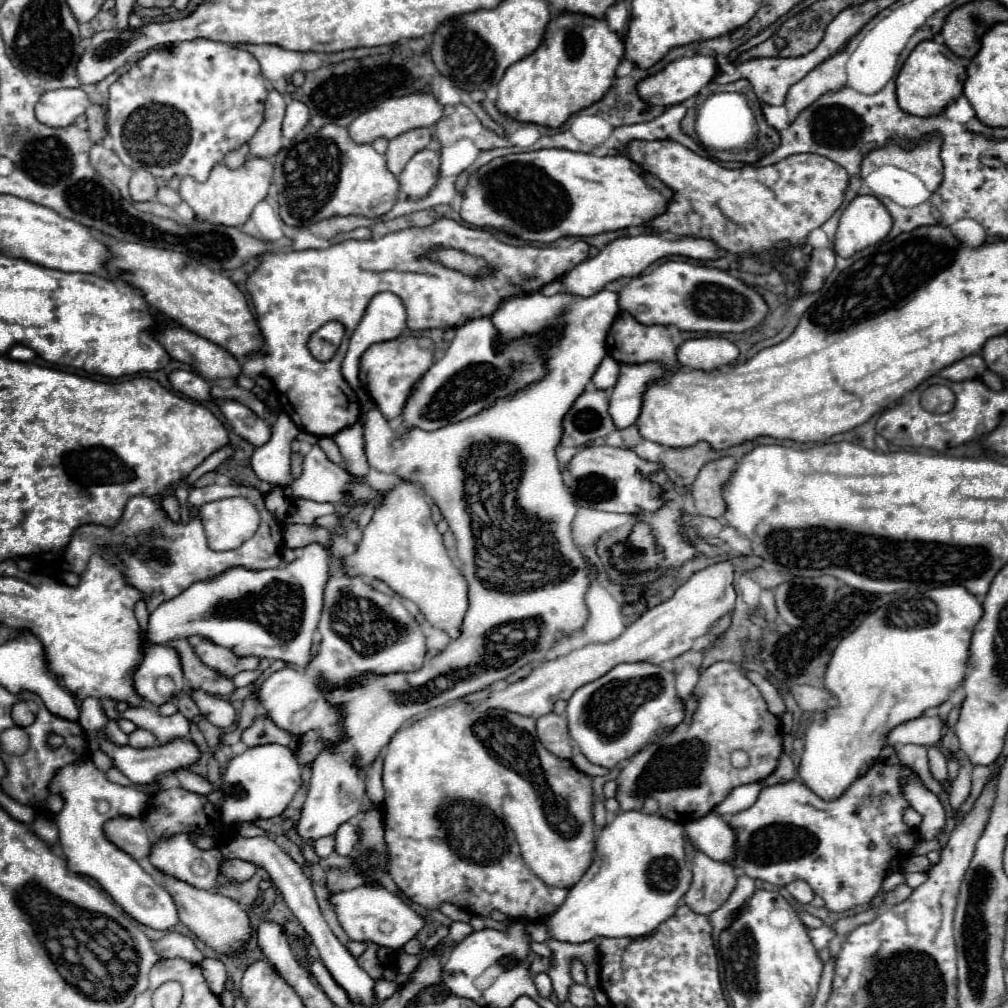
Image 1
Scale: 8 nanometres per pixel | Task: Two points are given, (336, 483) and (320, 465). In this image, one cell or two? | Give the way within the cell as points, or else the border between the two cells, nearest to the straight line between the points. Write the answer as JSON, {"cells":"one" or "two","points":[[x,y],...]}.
{"cells":"one","points":[[323,478]]}

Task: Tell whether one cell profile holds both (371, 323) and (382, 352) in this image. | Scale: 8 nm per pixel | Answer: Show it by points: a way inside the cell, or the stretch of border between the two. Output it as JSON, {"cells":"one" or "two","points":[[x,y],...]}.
{"cells":"two","points":[[375,406],[367,390],[363,387],[363,383],[361,383],[359,359],[372,344],[394,340],[394,338],[399,338],[401,335],[408,333]]}

